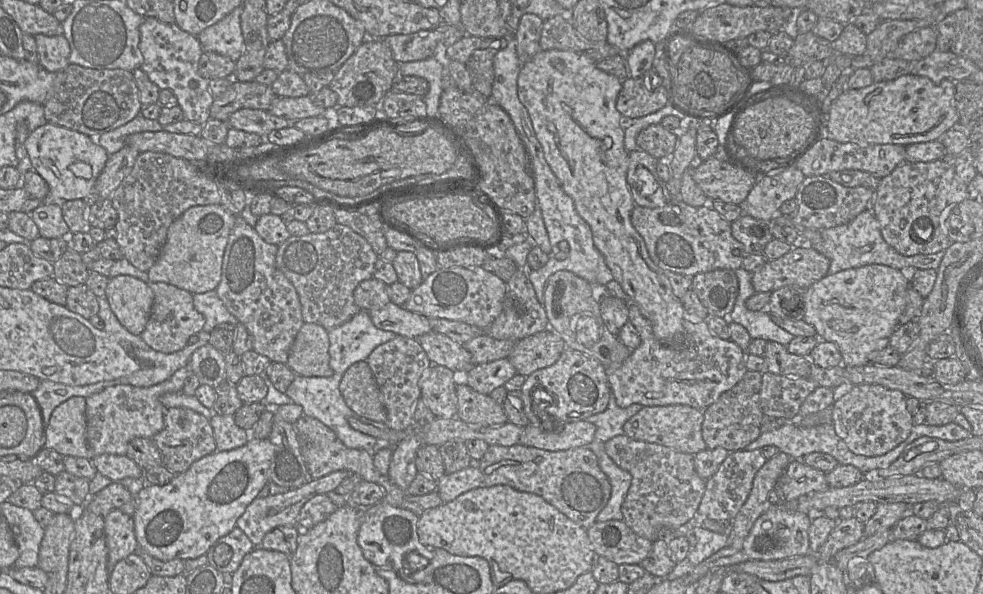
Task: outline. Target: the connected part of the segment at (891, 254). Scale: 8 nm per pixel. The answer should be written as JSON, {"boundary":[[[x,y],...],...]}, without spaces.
{"boundary":[[[865,210],[847,224],[820,230],[821,241],[807,243],[830,260],[828,274],[832,275],[842,270],[862,267],[870,264],[887,265],[902,272],[915,270],[937,270],[944,251],[934,254],[919,254],[904,256],[891,247],[882,237],[880,225],[871,210]]]}

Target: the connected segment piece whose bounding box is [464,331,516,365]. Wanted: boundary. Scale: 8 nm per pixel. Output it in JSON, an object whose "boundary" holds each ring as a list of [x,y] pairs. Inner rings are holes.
{"boundary":[[[483,332],[464,344],[464,347],[470,352],[473,365],[483,364],[508,358],[516,341],[498,340]]]}

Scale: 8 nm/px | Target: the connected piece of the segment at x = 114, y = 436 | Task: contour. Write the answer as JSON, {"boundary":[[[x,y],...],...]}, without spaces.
{"boundary":[[[181,367],[168,380],[150,387],[115,385],[86,398],[86,439],[93,454],[126,455],[128,443],[137,437],[150,438],[164,428],[166,408],[161,397],[182,392],[188,368]]]}

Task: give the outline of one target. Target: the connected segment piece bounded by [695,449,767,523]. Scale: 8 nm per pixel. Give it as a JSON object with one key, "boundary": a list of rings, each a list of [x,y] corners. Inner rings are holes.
{"boundary":[[[760,449],[730,452],[716,473],[706,481],[706,489],[695,519],[703,521],[708,518],[730,523],[747,500],[751,492],[753,479],[766,461],[767,459]]]}

